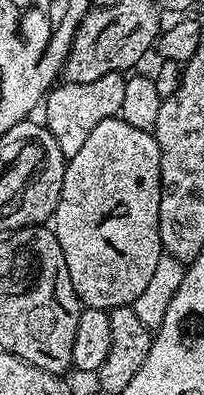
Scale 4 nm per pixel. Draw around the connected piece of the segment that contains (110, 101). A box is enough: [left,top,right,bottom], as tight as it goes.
[43,73,126,158]

